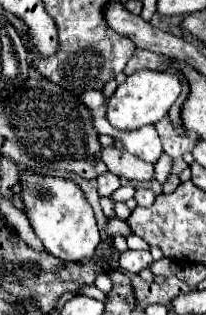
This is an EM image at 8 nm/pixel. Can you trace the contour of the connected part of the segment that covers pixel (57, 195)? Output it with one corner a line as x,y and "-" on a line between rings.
21,172
21,198
25,202
25,214
43,242
45,250
63,262
81,262
91,260
99,246
99,230
93,218
93,210
85,200
77,184
63,178
39,176
31,172

